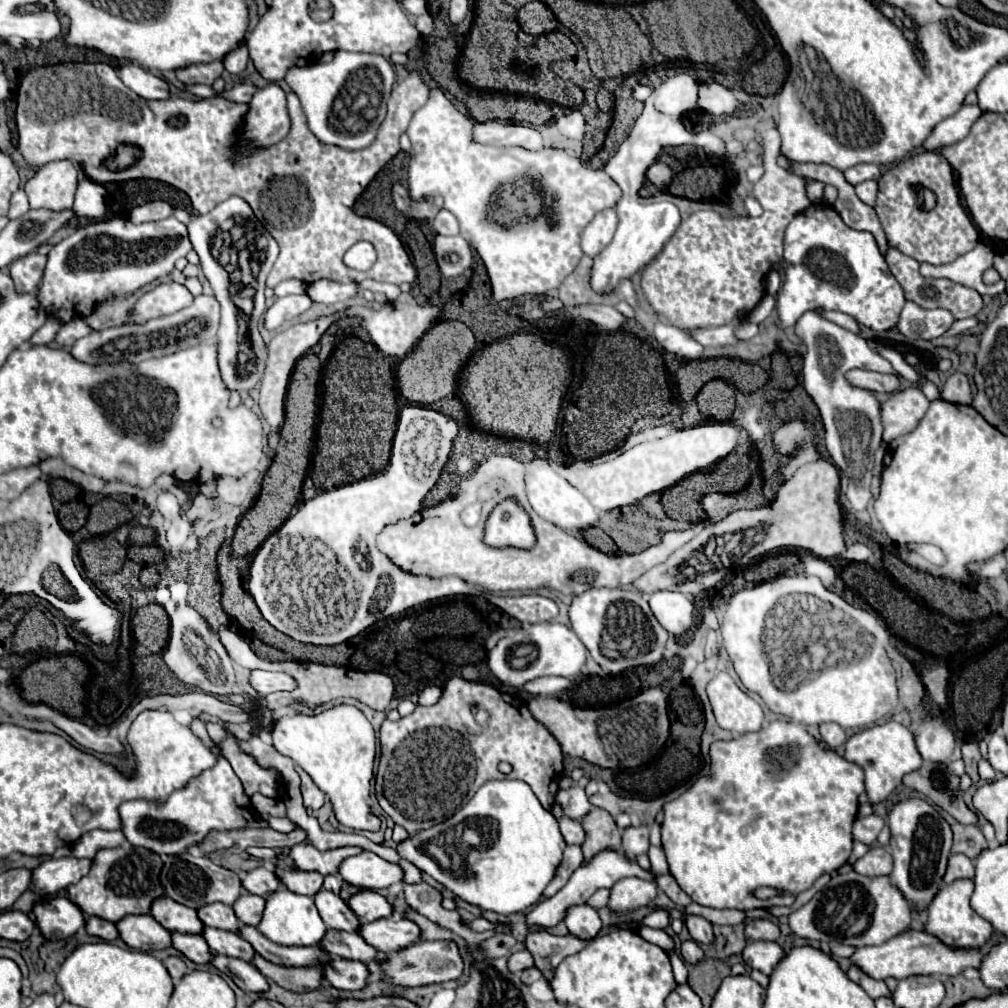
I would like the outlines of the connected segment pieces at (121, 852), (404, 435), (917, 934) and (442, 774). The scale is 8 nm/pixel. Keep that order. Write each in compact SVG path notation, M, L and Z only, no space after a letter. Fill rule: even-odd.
M123 843L125 847L113 847L113 849L99 849L93 857L93 865L89 875L85 875L75 885L69 885L67 891L71 895L71 901L81 905L83 913L97 915L101 919L117 923L125 915L143 915L151 911L151 885L153 885L153 901L165 895L165 889L161 885L161 869L163 861L157 853Z
M405 405L399 413L397 431L391 445L391 459L383 471L371 477L365 477L361 481L335 487L323 495L309 499L295 515L287 519L287 523L283 523L283 527L271 533L269 539L257 549L249 565L247 589L255 599L263 617L275 629L289 635L291 639L301 643L313 643L313 645L339 645L363 633L367 627L371 627L379 619L387 619L415 605L421 605L425 601L451 597L451 595L487 597L493 605L497 605L499 609L503 609L507 615L515 617L521 623L533 625L533 623L555 619L559 613L557 603L547 597L541 597L541 595L503 597L503 595L485 593L479 589L475 591L475 587L469 587L459 577L443 577L443 579L413 577L411 573L401 573L401 569L397 569L383 553L377 553L375 535L385 525L391 525L393 521L399 521L403 517L411 517L421 509L425 495L431 491L431 487L437 483L443 471L443 465L449 457L451 443L455 437L457 437L457 421L451 419L449 415L443 415L425 407Z
M905 931L889 941L885 945L867 945L857 947L851 955L851 963L859 967L863 973L867 973L873 979L905 979L911 975L959 975L965 967L977 967L981 963L983 951L979 949L949 949L947 945L941 945L937 937L925 933L925 931Z
M453 677L453 681L445 683L443 697L437 705L417 705L411 715L401 717L399 721L383 721L381 761L375 793L385 813L397 825L405 827L409 835L415 835L419 831L431 829L433 825L449 819L453 813L463 809L475 795L475 791L489 779L509 777L525 781L533 789L541 805L551 811L555 795L559 791L557 785L561 775L563 753L555 737L529 713L521 697L501 693L485 683L461 681L461 677ZM473 707L481 707L489 713L487 725L479 725L475 721L471 711ZM499 761L511 763L513 769L509 775L499 773Z

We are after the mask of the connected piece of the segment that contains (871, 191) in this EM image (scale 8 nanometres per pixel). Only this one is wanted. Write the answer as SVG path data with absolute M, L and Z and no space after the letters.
M875 180L863 181L863 183L855 185L855 193L865 204L875 206L878 193L878 182Z

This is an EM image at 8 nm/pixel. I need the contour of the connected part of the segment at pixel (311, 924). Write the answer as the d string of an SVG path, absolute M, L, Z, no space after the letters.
M285 887L267 897L265 913L257 929L277 945L319 945L327 933L327 925L323 923L315 901L305 895L297 895Z

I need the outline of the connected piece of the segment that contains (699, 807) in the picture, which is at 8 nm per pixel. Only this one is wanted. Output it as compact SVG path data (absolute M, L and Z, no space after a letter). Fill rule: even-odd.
M771 721L763 729L759 729L757 733L745 733L745 735L731 739L731 741L715 741L711 745L709 753L711 753L711 775L697 779L689 791L685 791L675 801L667 803L663 807L665 819L663 819L663 825L661 825L663 849L665 849L665 855L667 855L669 867L671 867L671 875L675 877L679 887L695 903L705 905L705 907L713 907L713 909L741 909L741 911L759 909L759 907L773 907L773 905L793 905L795 895L801 893L801 891L807 891L815 883L817 877L821 877L823 873L833 873L843 863L847 863L847 859L851 855L851 843L853 843L851 825L857 817L857 797L865 791L863 773L861 773L861 769L857 769L857 765L845 761L835 751L821 747L805 731L803 725L789 723L789 721ZM757 887L777 887L777 889L783 889L785 895L773 897L773 899L757 899L755 897Z

